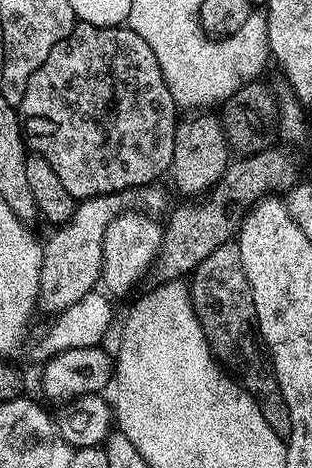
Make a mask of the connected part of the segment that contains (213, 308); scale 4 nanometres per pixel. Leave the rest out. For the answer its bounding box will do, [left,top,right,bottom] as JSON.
[187,240,292,439]

